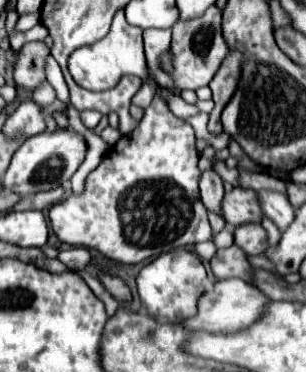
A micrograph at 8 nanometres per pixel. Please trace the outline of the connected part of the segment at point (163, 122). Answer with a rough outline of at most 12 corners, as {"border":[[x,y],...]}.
{"border":[[157,92],[49,208],[61,242],[137,264],[205,242],[191,124]]}

